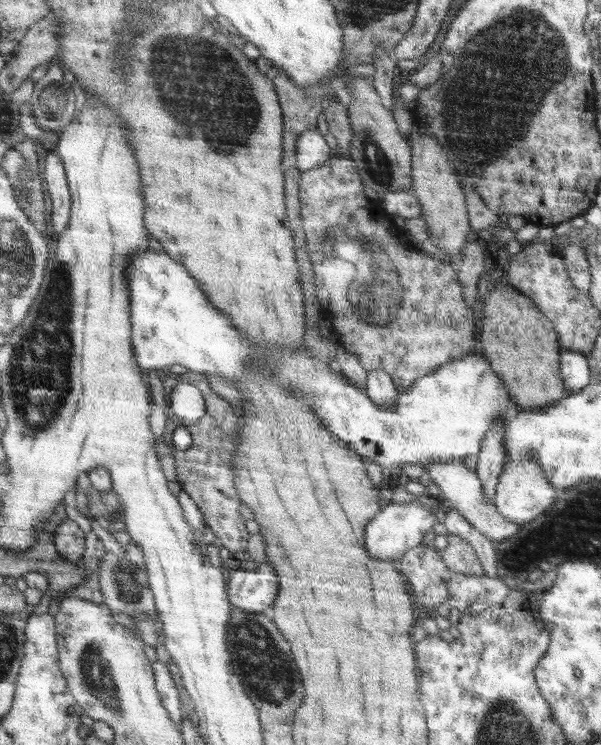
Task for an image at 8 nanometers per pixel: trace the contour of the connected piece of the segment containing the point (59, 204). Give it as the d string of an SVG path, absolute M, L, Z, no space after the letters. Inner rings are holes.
M48 148L43 164L45 190L50 194L50 202L52 202L50 220L52 220L54 234L58 234L64 232L71 221L72 194L65 174L65 165L53 149Z

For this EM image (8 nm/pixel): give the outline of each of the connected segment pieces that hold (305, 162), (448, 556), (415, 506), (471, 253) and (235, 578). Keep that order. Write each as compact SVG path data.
M318 128L305 130L297 140L297 152L291 164L301 173L320 166L330 158L330 148Z
M447 534L448 547L442 550L441 556L445 565L454 573L467 574L468 576L482 576L485 569L482 568L480 559L476 558L470 545L455 534Z
M420 501L390 503L381 513L378 513L366 528L365 542L370 558L379 561L394 561L401 559L407 552L418 546L418 542L423 540L422 536L433 530L436 524L436 512L428 504Z
M477 239L463 248L462 259L456 268L458 280L465 288L466 305L472 307L479 304L477 298L478 281L485 276L484 250L482 242Z
M267 562L258 565L256 570L246 570L240 565L236 570L230 570L229 599L234 606L253 613L266 612L276 602L280 582L273 566Z

